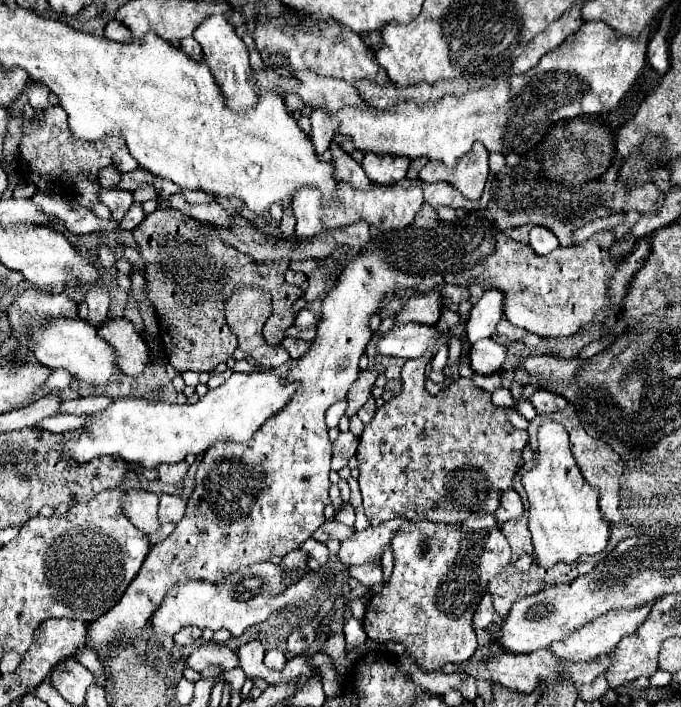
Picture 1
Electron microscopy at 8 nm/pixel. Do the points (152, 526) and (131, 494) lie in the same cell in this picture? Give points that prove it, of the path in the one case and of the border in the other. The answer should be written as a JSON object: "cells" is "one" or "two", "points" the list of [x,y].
{"cells":"one","points":[[143,510]]}

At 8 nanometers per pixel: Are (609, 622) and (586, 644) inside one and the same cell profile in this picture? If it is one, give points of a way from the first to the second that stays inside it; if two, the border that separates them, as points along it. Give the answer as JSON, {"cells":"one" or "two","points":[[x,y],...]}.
{"cells":"one","points":[[596,630]]}

